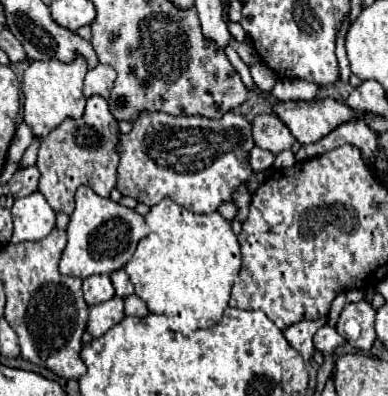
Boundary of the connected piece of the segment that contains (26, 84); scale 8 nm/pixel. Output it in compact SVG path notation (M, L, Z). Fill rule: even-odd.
M77 55L73 61L63 63L57 59L49 61L31 61L23 75L23 115L25 123L33 129L35 137L43 139L47 137L55 127L63 123L63 119L73 117L79 119L85 111L85 95L83 95L83 79L87 73L87 61L85 57Z

